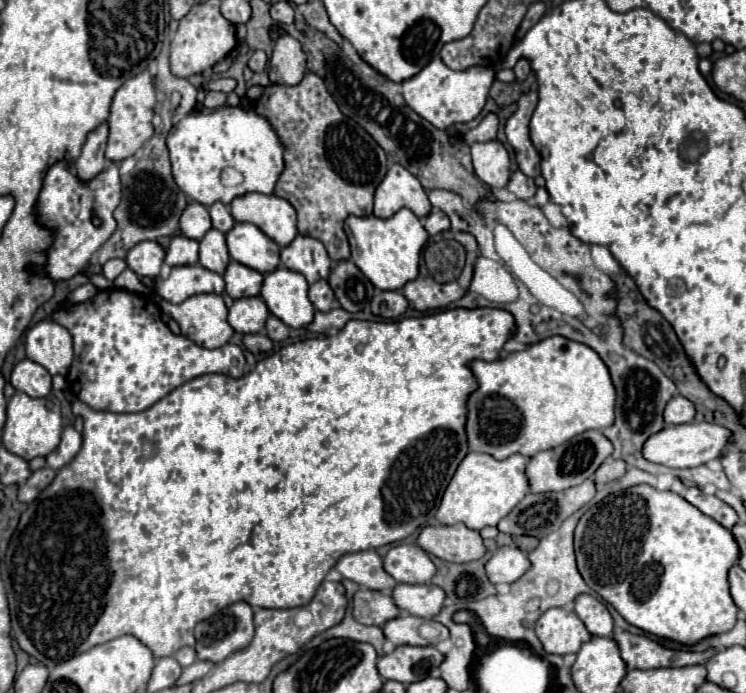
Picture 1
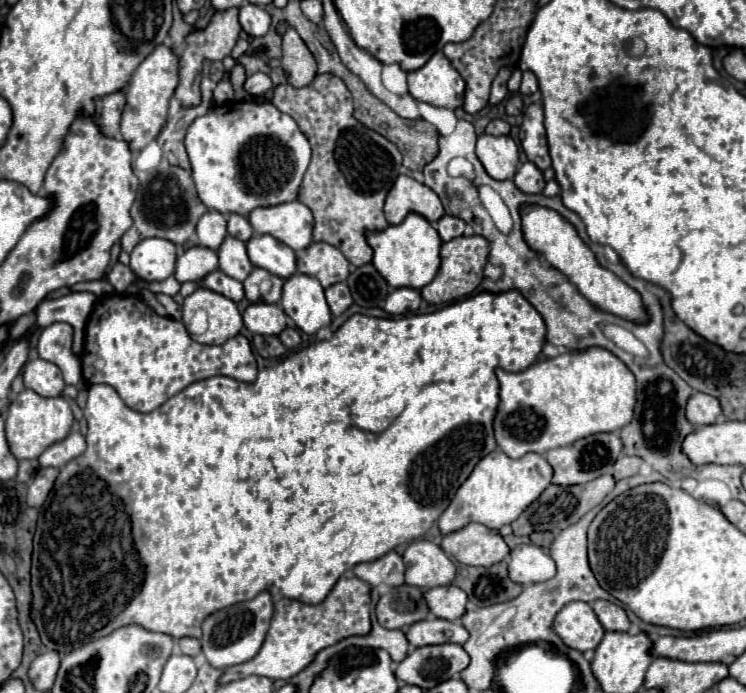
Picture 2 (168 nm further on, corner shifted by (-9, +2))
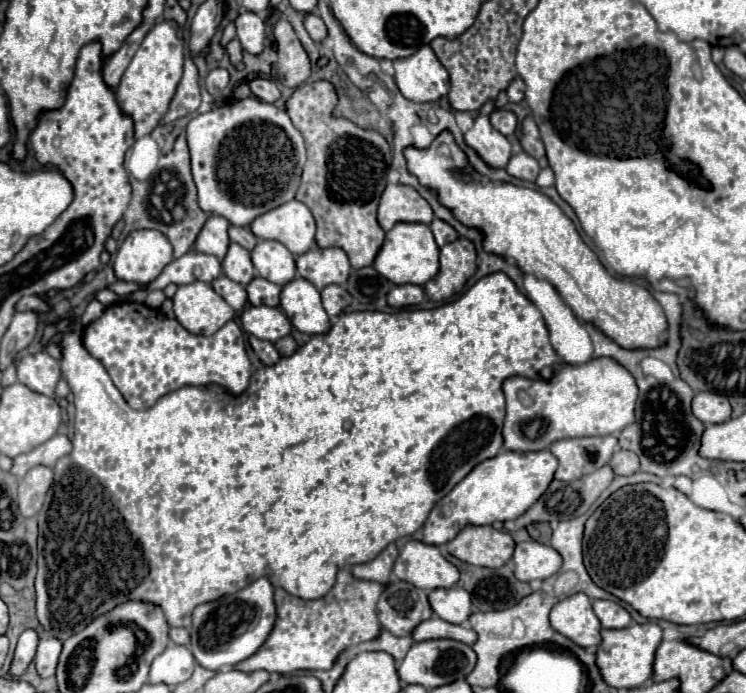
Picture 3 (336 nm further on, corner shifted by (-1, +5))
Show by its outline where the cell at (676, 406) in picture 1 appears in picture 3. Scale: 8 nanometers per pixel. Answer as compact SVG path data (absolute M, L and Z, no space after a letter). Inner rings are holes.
M698 392L692 398L692 414L704 424L720 424L730 418L730 402L714 392Z

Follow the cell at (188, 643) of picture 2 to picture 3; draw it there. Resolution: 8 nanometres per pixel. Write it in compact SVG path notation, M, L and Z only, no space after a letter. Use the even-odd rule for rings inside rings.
M170 628L170 640L174 644L180 644L180 646L188 646L190 644L190 634L186 628Z

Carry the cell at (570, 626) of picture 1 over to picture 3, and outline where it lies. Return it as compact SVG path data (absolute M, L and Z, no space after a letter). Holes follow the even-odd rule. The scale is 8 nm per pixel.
M574 594L560 600L550 612L550 624L556 632L582 648L600 644L602 626L592 612L592 602L586 594Z

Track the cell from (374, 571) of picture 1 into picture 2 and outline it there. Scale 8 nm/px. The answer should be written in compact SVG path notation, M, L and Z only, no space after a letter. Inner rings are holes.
M390 551L388 555L380 557L372 563L360 563L354 567L354 575L372 587L380 583L388 585L402 585L404 583L404 563L402 557L396 551Z

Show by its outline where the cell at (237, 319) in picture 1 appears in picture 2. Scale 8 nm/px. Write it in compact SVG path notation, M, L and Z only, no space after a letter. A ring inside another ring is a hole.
M254 303L244 311L244 325L258 335L280 335L288 327L286 313L280 305Z

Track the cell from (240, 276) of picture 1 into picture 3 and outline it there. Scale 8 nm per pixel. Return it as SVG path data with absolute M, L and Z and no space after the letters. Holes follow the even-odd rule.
M252 278L252 282L246 286L248 292L248 302L252 306L278 306L278 298L280 298L280 290L282 286L268 282L266 278Z

